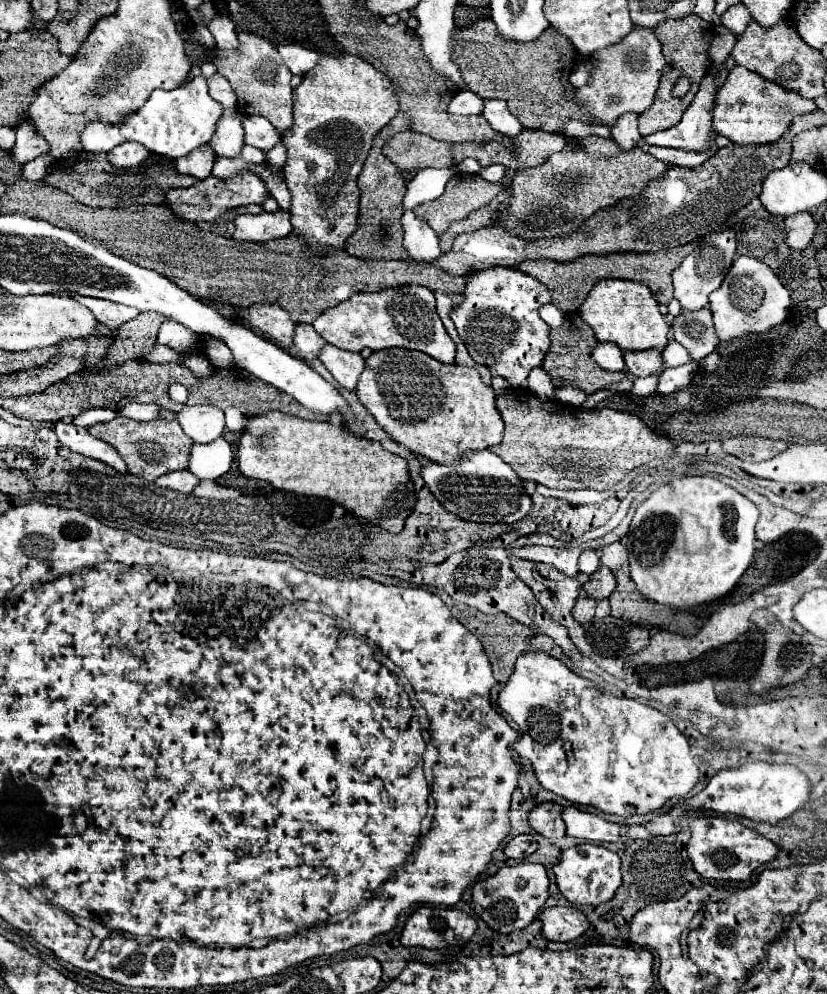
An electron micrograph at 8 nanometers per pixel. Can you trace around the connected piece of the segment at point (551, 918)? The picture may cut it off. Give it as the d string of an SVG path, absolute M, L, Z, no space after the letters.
M545 907L539 913L541 933L549 941L573 941L589 927L587 917L575 907Z

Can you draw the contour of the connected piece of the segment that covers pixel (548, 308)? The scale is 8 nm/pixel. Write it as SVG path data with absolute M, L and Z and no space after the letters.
M543 305L539 309L539 317L543 317L543 321L549 325L549 327L559 327L561 321L563 321L563 311L559 311L555 305Z

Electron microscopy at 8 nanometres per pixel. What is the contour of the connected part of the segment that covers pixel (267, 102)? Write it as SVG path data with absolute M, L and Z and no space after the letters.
M239 33L239 53L235 53L235 57L219 57L213 53L213 63L231 83L237 95L237 111L241 115L263 115L279 133L285 133L293 125L293 75L287 65L283 65L279 51L271 43L251 33Z

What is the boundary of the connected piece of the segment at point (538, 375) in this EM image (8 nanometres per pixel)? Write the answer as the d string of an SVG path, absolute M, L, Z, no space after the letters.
M535 367L535 371L529 373L529 389L539 399L553 399L553 391L555 391L549 375L541 367Z

